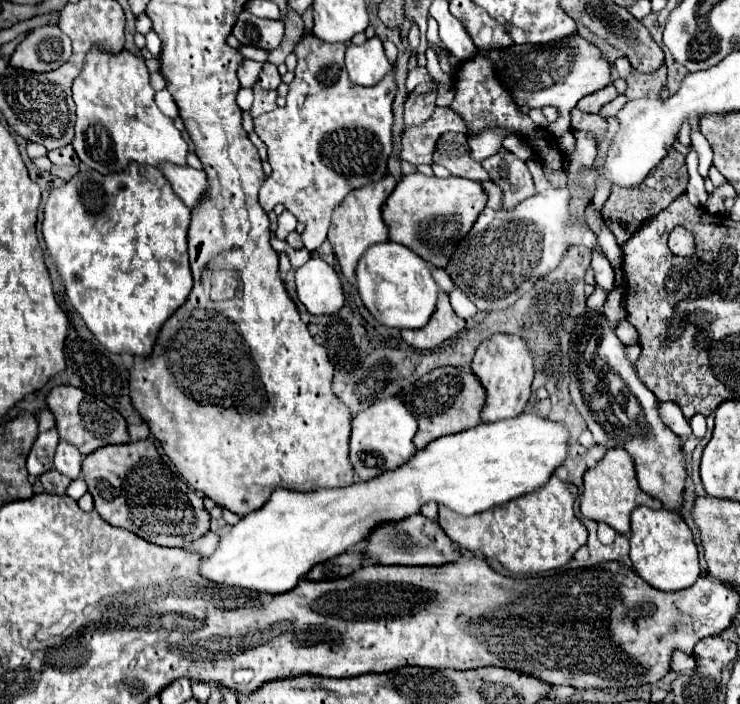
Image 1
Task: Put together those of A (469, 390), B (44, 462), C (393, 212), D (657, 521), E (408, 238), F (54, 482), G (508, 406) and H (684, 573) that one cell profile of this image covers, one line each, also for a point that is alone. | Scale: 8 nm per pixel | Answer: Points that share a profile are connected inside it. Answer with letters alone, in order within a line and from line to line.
A
B
C E
D H
F
G

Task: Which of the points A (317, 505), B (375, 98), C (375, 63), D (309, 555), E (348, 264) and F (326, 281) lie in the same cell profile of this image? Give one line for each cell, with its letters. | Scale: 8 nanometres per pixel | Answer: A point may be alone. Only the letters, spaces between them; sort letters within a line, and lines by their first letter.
A D
B
C
E
F

